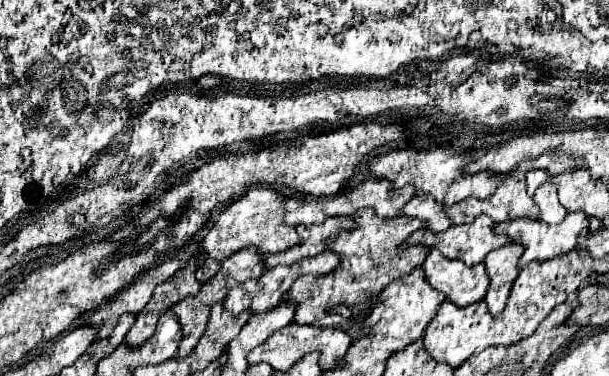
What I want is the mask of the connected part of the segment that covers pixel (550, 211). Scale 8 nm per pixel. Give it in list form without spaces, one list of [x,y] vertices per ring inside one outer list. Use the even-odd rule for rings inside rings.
[[[544,184],[544,188],[538,188],[534,194],[534,202],[540,210],[540,214],[538,214],[540,222],[560,224],[566,218],[566,210],[558,202],[558,196],[556,196],[556,190],[552,188],[552,184]]]

